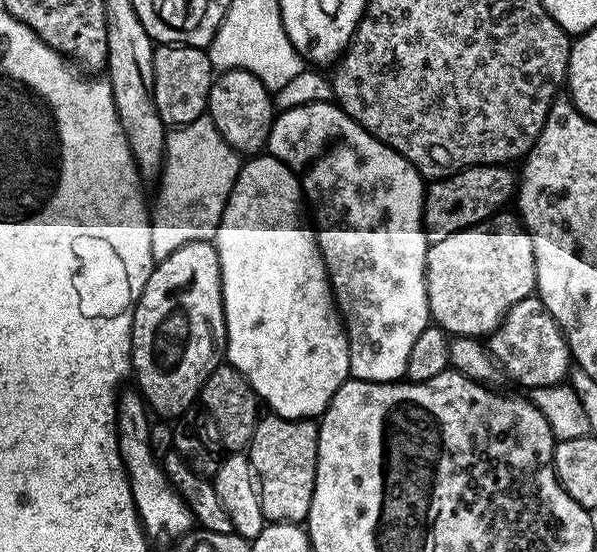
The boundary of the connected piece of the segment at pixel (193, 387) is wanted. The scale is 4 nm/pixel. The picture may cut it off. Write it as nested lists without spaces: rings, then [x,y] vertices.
[[[213,241],[186,243],[174,252],[163,262],[155,265],[154,271],[148,276],[144,284],[144,292],[134,309],[134,323],[130,333],[130,365],[132,367],[132,378],[136,383],[136,388],[141,392],[146,400],[146,405],[150,407],[155,415],[161,416],[166,420],[176,420],[179,416],[190,409],[199,401],[202,393],[202,386],[212,376],[216,367],[223,365],[224,355],[226,353],[226,313],[224,312],[224,296],[222,295],[222,273],[220,272],[220,256],[218,247]]]

